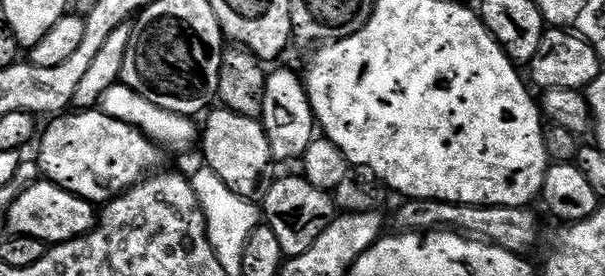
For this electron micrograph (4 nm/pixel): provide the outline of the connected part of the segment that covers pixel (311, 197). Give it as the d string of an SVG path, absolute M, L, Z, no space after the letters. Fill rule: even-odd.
M303 176L281 178L278 182L276 179L265 193L263 205L264 221L271 228L271 232L275 232L279 244L283 244L286 259L307 252L307 248L311 248L311 244L315 244L315 240L323 236L325 229L333 223L339 213L333 203L332 193L315 188L315 184L311 184Z

